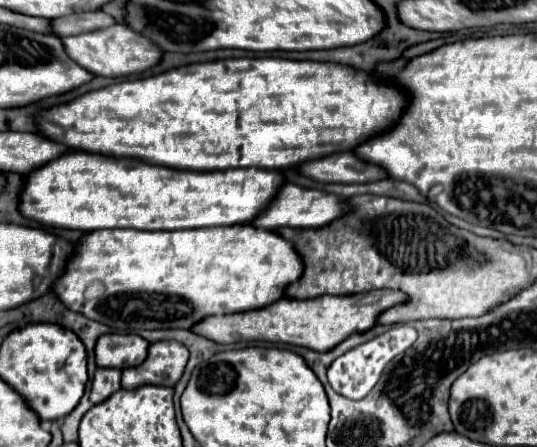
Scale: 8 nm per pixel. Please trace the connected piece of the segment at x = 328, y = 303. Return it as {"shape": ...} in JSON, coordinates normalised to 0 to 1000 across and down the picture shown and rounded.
{"shape":[[[706,647],[706,651],[665,655],[665,660],[642,660],[642,664],[601,660],[594,669],[575,669],[575,673],[527,664],[508,682],[497,682],[493,691],[434,700],[434,705],[397,705],[389,714],[378,714],[367,732],[359,732],[359,740],[382,749],[400,767],[419,767],[419,772],[445,767],[445,763],[501,763],[501,767],[561,772],[598,790],[598,785],[616,785],[657,745],[687,740],[691,732],[698,732],[702,709],[713,696],[758,673],[762,664],[750,651],[732,651],[732,647]]]}

